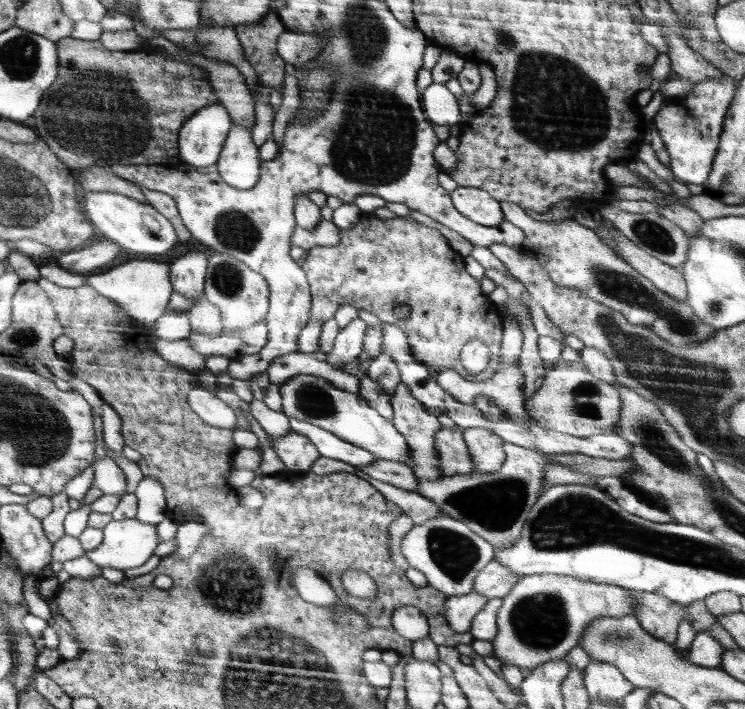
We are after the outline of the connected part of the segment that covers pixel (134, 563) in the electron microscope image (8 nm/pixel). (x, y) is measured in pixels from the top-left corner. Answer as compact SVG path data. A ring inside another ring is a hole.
M113 520L105 528L105 541L100 548L88 552L90 559L101 567L128 570L144 564L158 546L156 524L144 524L143 521Z

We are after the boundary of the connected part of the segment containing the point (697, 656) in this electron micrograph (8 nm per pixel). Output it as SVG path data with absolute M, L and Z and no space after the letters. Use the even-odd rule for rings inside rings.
M702 631L698 632L690 644L688 654L681 656L681 658L684 658L684 661L692 662L692 664L719 668L724 652L726 652L724 647L711 634Z

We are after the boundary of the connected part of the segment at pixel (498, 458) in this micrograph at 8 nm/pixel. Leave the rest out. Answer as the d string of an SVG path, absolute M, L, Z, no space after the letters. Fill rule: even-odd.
M480 427L462 430L463 439L467 441L475 466L472 473L493 473L500 470L506 455L502 444L504 441L494 432Z

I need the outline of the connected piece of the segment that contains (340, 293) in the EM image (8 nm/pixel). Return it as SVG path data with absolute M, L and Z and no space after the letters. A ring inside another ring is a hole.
M362 211L352 228L341 230L340 242L336 246L312 248L301 265L314 298L310 317L323 322L330 320L343 304L370 311L382 323L402 329L413 355L428 367L430 378L435 379L440 372L452 368L471 382L488 380L470 374L463 367L462 350L471 339L478 338L487 344L492 360L496 360L502 340L502 318L500 312L488 312L490 300L480 292L480 282L466 272L465 258L451 248L450 242L438 228L420 224L410 216L381 219L374 212ZM398 305L410 306L408 318L394 316L393 308Z

